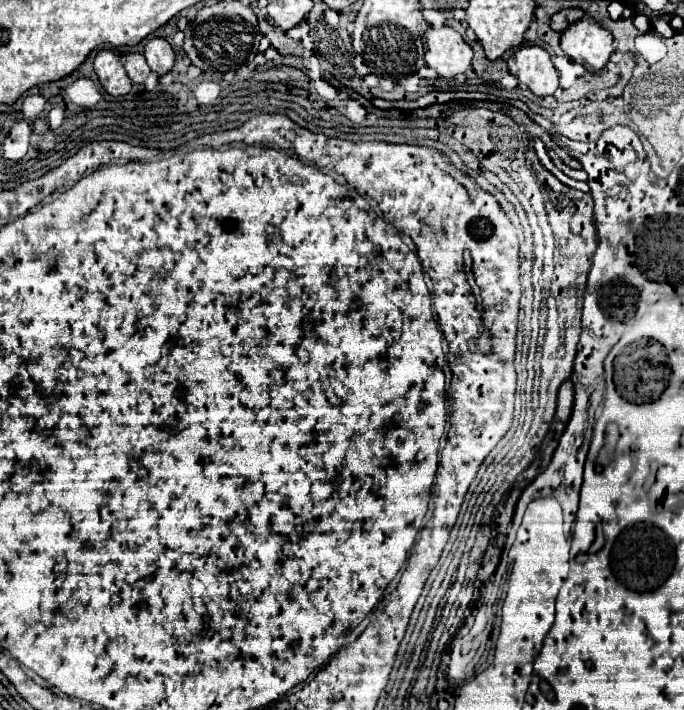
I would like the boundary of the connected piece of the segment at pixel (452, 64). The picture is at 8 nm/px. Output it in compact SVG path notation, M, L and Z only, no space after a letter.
M443 26L439 30L429 28L423 36L423 42L425 62L441 78L455 78L457 74L471 68L473 50L457 30L449 26Z

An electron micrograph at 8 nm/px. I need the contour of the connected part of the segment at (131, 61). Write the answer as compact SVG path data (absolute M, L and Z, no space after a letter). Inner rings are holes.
M127 54L125 56L125 70L127 70L127 74L129 74L129 78L133 80L133 82L143 82L147 76L149 76L149 66L147 66L147 62L145 62L145 56L143 54Z

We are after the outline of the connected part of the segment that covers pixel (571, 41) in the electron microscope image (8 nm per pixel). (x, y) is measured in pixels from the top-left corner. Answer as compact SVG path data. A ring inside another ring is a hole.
M579 20L561 34L561 50L591 72L601 70L613 52L613 36L597 22Z

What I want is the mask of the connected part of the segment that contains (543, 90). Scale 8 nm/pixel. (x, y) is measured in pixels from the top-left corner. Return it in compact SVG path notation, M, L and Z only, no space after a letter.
M523 46L509 58L509 72L535 96L549 96L559 88L559 72L541 46Z

